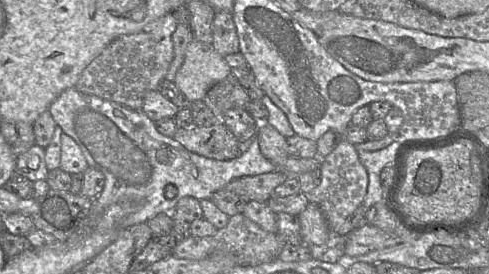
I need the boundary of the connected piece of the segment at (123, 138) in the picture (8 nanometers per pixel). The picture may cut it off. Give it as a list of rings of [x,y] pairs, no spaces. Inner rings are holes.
[[[71,87],[63,91],[50,105],[48,111],[63,133],[70,136],[80,147],[90,167],[101,171],[105,176],[105,186],[94,203],[104,210],[117,202],[131,202],[134,211],[120,220],[120,231],[133,225],[146,223],[159,213],[171,213],[178,201],[186,196],[197,200],[210,199],[218,190],[229,182],[243,176],[255,176],[274,171],[284,171],[264,157],[256,136],[249,144],[245,144],[242,154],[232,160],[215,160],[188,151],[183,145],[171,137],[160,134],[154,122],[142,110],[135,111],[118,103],[101,99],[93,95],[80,93]],[[172,184],[177,188],[173,199],[164,196],[164,188]]]

